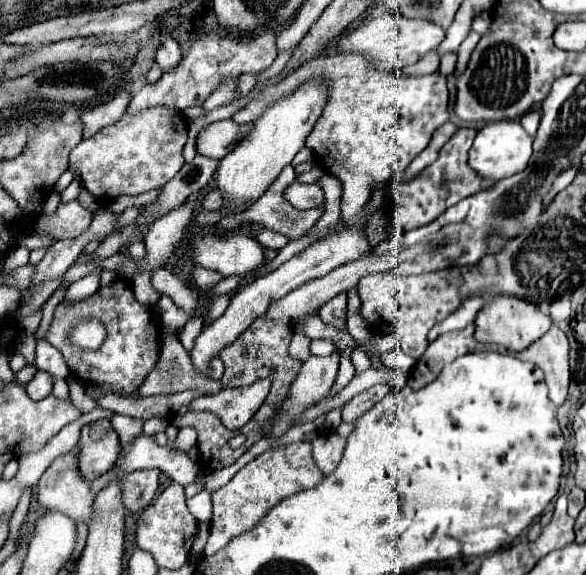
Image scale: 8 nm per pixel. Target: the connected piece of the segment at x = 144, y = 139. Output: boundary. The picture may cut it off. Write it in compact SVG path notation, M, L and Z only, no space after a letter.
M155 106L139 110L137 114L125 114L119 122L105 126L95 136L83 140L71 150L71 166L77 168L81 182L89 194L97 200L113 200L119 196L139 196L153 188L165 186L183 166L183 146L187 142L187 122L179 110L167 106Z

